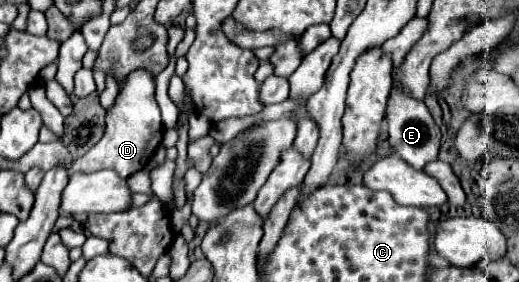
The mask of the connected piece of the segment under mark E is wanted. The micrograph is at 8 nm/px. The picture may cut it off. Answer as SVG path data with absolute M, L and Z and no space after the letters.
M395 89L389 97L387 123L389 123L389 143L401 155L403 161L413 165L415 169L423 169L429 161L437 159L441 131L435 125L435 121L431 117L429 109L425 107L425 103L417 103L415 99L409 99L399 89Z

